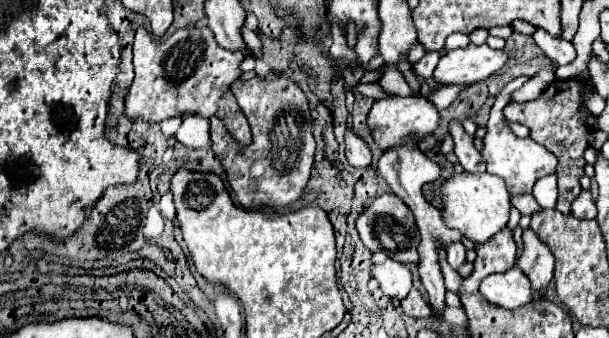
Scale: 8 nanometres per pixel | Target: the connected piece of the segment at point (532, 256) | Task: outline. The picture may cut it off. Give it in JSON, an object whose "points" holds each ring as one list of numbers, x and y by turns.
{"points":[[530,228,522,232,522,242,524,248,518,258,518,268,530,278,536,292,534,300,538,300,538,292,546,292,548,282,554,276,554,256,550,248,538,238,538,234,530,232]]}

